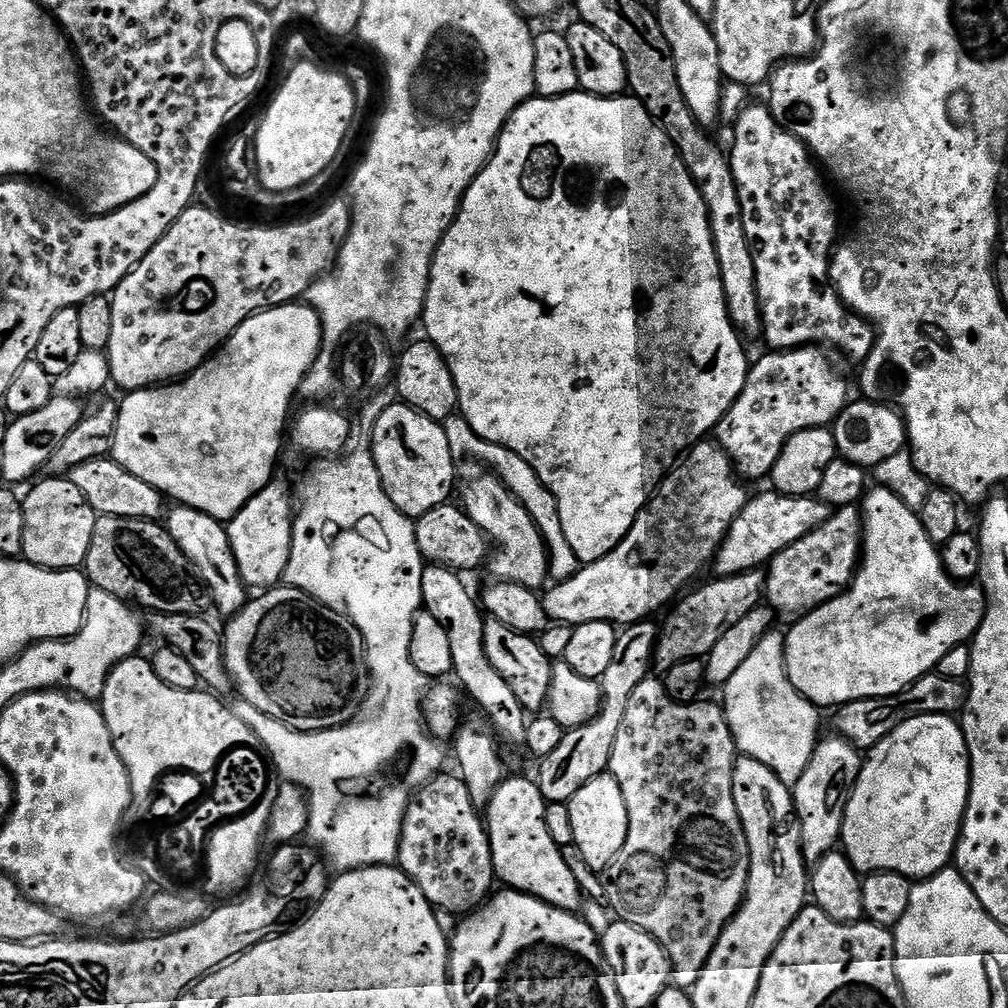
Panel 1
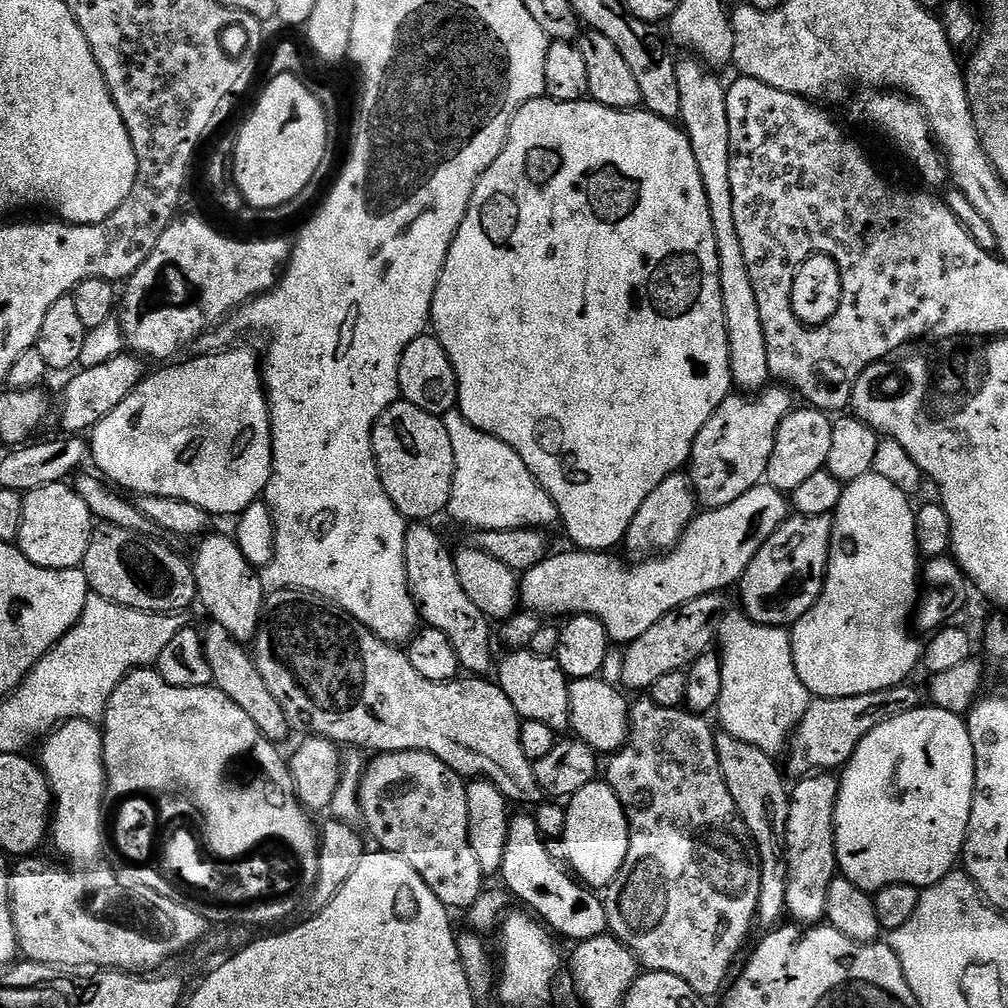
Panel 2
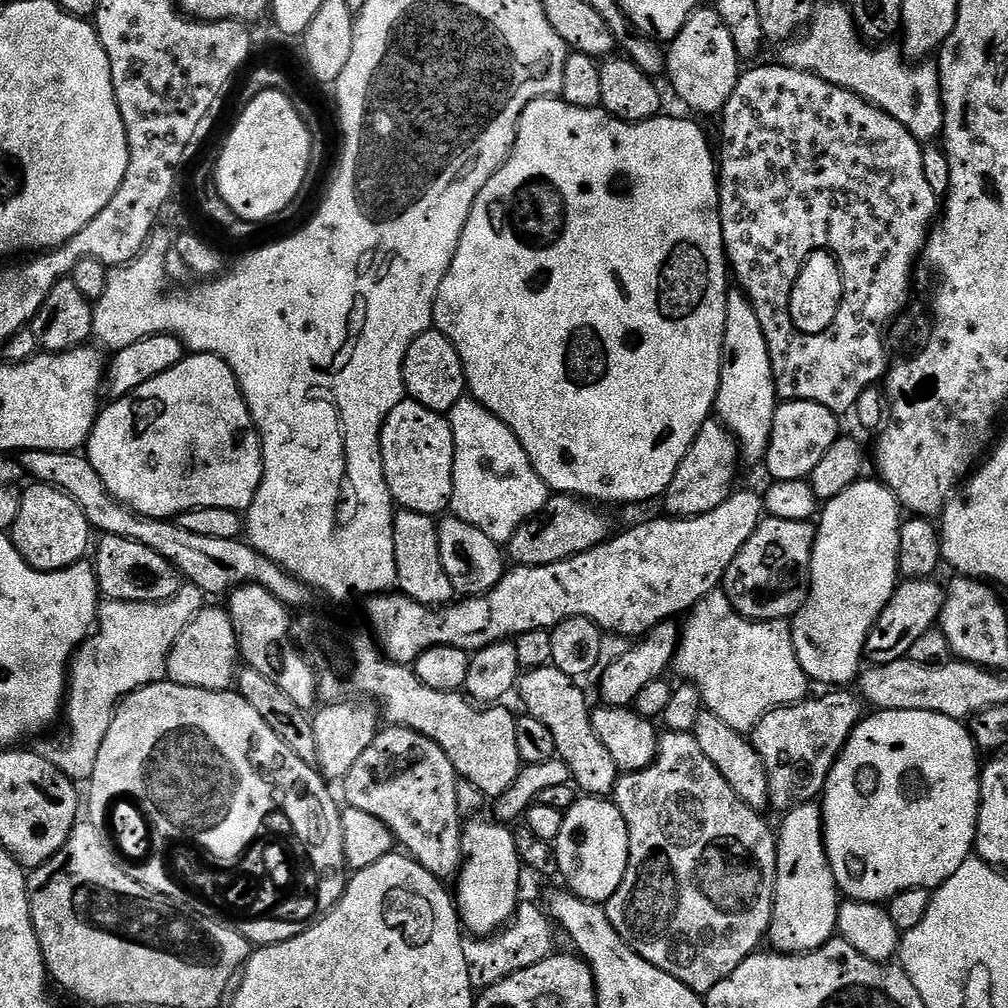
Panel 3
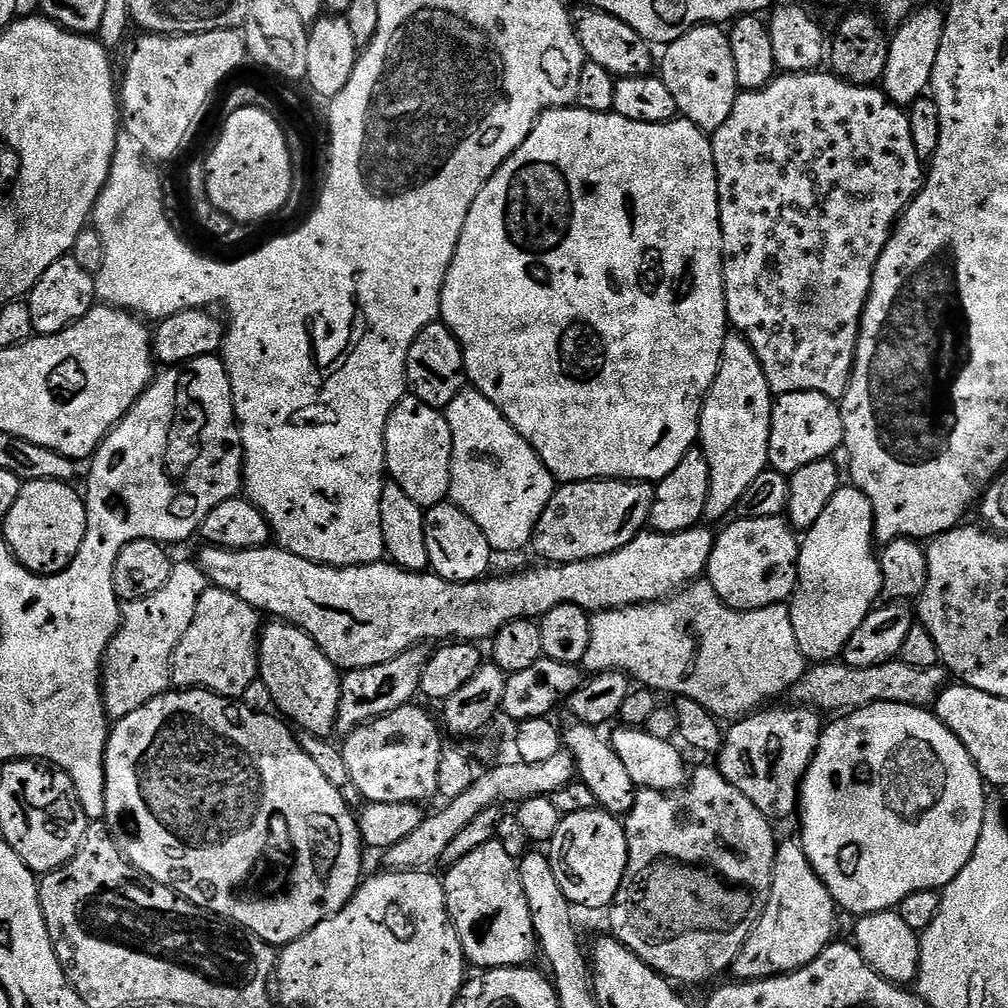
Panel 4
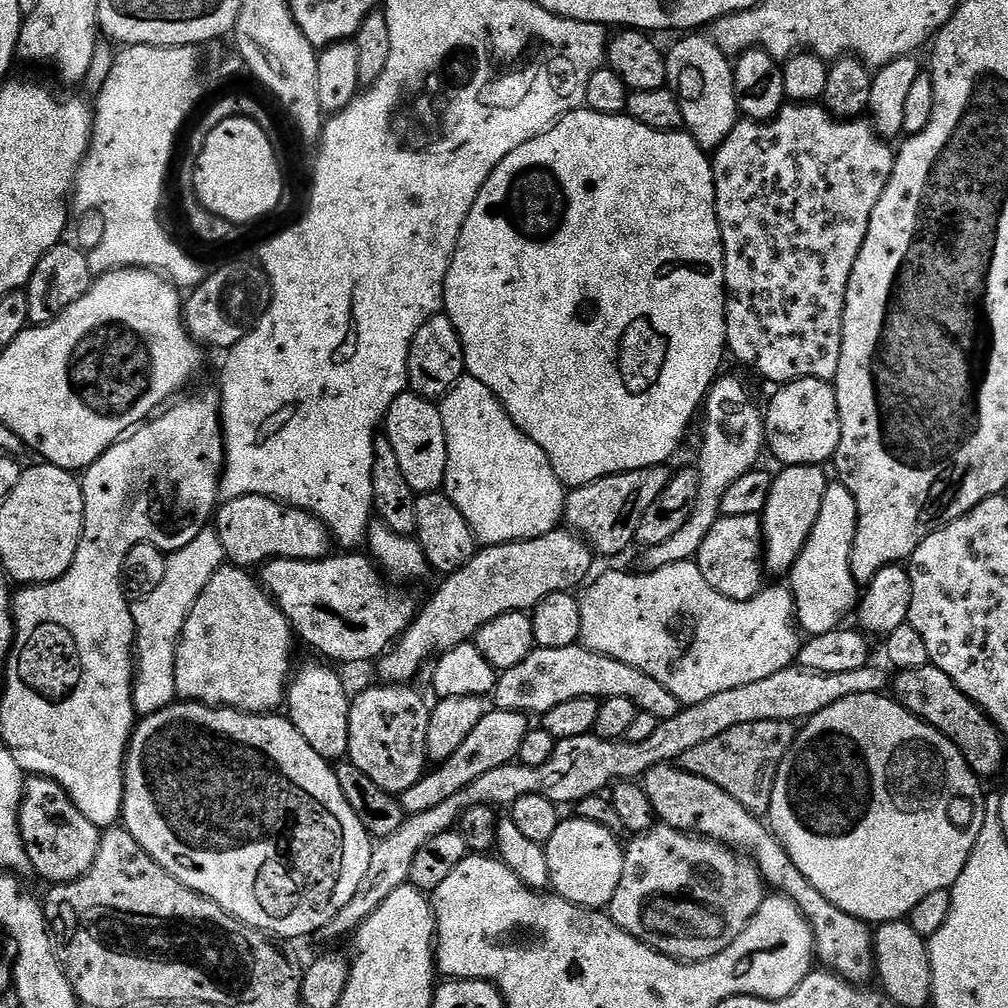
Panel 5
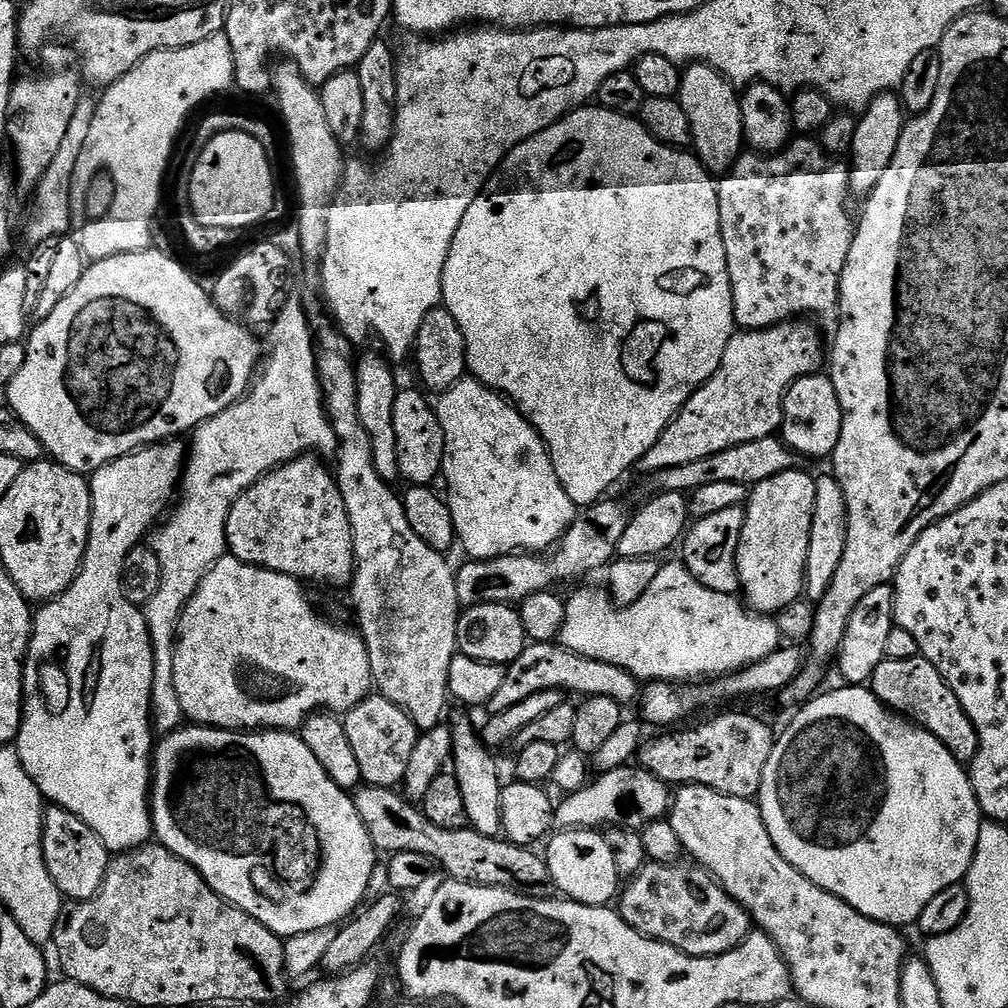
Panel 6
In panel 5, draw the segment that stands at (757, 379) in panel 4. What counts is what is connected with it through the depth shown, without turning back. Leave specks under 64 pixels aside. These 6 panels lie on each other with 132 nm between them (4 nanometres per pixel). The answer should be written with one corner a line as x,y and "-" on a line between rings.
727,374
721,375
716,383
708,389
706,403
702,408
702,420
704,416
704,441
700,444
700,464
698,471
700,481
698,482
698,502
682,530
674,534
666,542
662,542
653,548
644,548
640,564
645,573
656,571
662,566
682,562
696,557
702,542
706,542
706,534
721,518
720,507
726,490
742,474
753,471
757,467
756,459
766,448
764,438
764,417
762,408
752,401
748,388
740,380
735,380

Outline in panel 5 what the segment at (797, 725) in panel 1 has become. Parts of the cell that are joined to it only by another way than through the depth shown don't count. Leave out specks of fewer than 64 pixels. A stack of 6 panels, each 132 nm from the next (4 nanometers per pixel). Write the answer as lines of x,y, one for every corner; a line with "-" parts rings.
695,559
674,562
662,566
656,571
638,574
640,576
620,570
610,570
600,575
596,580
594,578
579,593
579,610
582,614
580,642
583,647
590,649
592,652
601,653
620,662
626,662
627,665
650,674
650,678
662,682
662,686
666,686
666,690
670,690
670,694
674,694
674,698
678,698
681,705
687,706
698,702
706,702
706,698
714,698
714,694
722,694
722,690
734,690
734,686
750,686
750,682
759,682
761,678
770,678
770,674
778,674
778,670
786,670
797,663
802,640
801,637
796,637
798,628
794,623
794,601
791,587
771,588
771,586
768,586
746,602
731,600
722,594
718,594
718,590
714,590
714,586
710,586
710,582
706,582
706,578
702,578
702,570
697,566

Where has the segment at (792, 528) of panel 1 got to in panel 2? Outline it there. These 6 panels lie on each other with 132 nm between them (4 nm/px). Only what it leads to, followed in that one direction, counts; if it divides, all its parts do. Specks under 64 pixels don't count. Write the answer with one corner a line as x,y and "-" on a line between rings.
762,482
758,486
754,486
750,490
746,490
746,494
742,494
742,498
734,498
734,502
730,502
730,506
722,506
711,510
704,510
697,515
696,519
690,522
690,526
684,531
684,537
671,548
670,551
663,554
657,554
651,558
641,559
636,564
623,564
618,557
612,556
611,551
607,552
581,552
579,550
571,550
572,552
560,552
545,556
542,562
535,564
529,572
523,573
520,580
520,602
527,611
533,614
539,614
544,618
556,618
552,616
564,616
563,618
571,618
573,616
593,616
598,622
602,622
602,626
606,626
606,634
609,641
613,645
627,646
633,644
638,638
642,638
642,634
646,634
646,630
650,630
650,626
654,626
654,622
658,622
658,618
662,618
666,614
670,614
674,610
678,610
678,606
686,606
686,602
694,602
694,598
702,598
711,592
720,592
731,586
739,585
742,574
746,574
746,566
750,566
750,562
754,558
754,554
758,554
758,550
762,550
764,543
770,538
770,534
774,534
774,530
778,530
778,526
782,526
784,521
790,515
790,500
785,493
779,492
777,488
772,487
767,482

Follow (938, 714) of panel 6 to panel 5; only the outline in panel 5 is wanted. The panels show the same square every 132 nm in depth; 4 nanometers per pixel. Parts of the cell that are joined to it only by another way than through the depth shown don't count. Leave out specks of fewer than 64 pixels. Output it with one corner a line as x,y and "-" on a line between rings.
929,662
926,666
922,666
922,670
896,672
894,678
896,681
893,684
891,681
890,692
895,700
910,714
924,720
930,727
938,729
950,742
954,742
954,746
962,754
962,758
968,763
972,773
979,776
981,781
988,782
991,776
996,776
1003,770
1006,737
1000,733
1000,727
971,698
962,694
962,690
958,690
958,686
954,686
954,682
950,682
950,678
942,674
942,670
938,670

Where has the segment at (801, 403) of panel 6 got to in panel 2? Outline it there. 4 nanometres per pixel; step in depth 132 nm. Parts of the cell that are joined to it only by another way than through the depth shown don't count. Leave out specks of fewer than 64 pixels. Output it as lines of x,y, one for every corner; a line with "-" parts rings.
811,406
793,407
792,411
788,413
788,416
782,418
782,426
778,426
778,438
774,438
774,454
770,454
770,466
768,467
768,475
766,477
767,483
771,484
772,487
777,488
779,492
790,494
798,486
802,486
802,482
806,482
813,474
825,471
828,459
830,458
830,434
832,433
832,425
833,421
830,419
829,413
827,412
822,412
820,409

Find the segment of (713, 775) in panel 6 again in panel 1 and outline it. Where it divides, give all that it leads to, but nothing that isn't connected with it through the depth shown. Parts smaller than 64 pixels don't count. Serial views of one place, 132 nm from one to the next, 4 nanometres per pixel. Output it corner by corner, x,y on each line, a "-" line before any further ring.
928,672
918,682
914,682
906,690
896,696
883,696
882,698
866,698
855,700
849,704
840,705
836,716
835,731
853,746
861,750
871,750
882,742
902,722
919,716
950,716
955,717
963,709
964,701
968,698
965,681
954,678
942,678
942,674

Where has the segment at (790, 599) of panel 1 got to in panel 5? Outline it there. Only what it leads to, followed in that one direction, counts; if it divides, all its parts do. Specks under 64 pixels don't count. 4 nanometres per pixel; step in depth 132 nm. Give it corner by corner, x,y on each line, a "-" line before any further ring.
721,516
718,522
706,534
706,542
698,550
695,562
702,570
702,578
731,600
746,602
754,598
765,587
766,569
762,559
764,555
764,525
760,516
730,518

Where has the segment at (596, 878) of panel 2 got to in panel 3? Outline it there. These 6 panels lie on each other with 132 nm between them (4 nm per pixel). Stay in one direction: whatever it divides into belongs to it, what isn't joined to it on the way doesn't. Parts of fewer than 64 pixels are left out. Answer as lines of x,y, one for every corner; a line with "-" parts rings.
584,796
577,799
576,805
564,813
562,834
554,842
554,855
559,875
564,875
567,891
575,894
579,900
589,900
591,904
603,905
622,886
622,878
626,878
626,866
630,854
630,838
626,830
626,822
615,802
599,796

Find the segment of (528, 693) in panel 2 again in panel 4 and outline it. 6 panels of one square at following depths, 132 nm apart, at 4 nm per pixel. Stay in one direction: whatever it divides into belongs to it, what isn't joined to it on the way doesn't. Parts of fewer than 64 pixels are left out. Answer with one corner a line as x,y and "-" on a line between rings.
569,723
569,728
565,727
562,732
563,747
572,755
576,763
576,771
578,773
579,783
590,786
591,792
594,794
597,805
603,811
608,812
617,818
627,816
628,812
634,806
636,801
636,793
638,791
634,778
630,778
630,774
626,771
626,766
622,762
622,758
618,758
618,754
612,749
611,739
607,735
603,736
599,727
590,724

